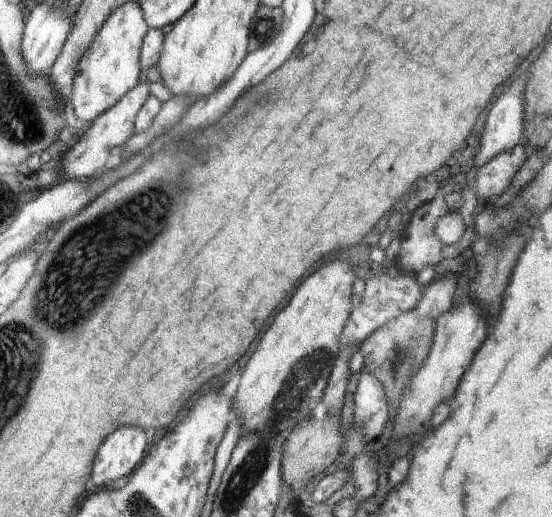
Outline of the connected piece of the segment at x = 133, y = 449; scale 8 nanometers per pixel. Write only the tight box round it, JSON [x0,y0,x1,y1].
[93,427,147,487]

